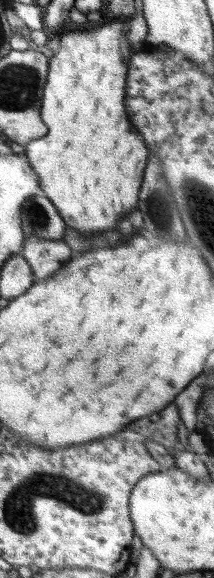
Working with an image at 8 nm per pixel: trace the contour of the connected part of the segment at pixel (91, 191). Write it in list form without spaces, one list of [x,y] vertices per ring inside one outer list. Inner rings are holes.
[[[128,18],[105,19],[102,23],[80,27],[60,33],[56,37],[59,46],[49,58],[48,75],[42,94],[40,116],[47,126],[48,134],[33,140],[24,154],[40,176],[41,194],[56,205],[65,224],[81,236],[91,232],[109,231],[113,224],[133,208],[137,208],[144,171],[148,165],[149,148],[145,138],[129,122],[125,112],[125,88],[131,56],[135,54],[127,39]]]

